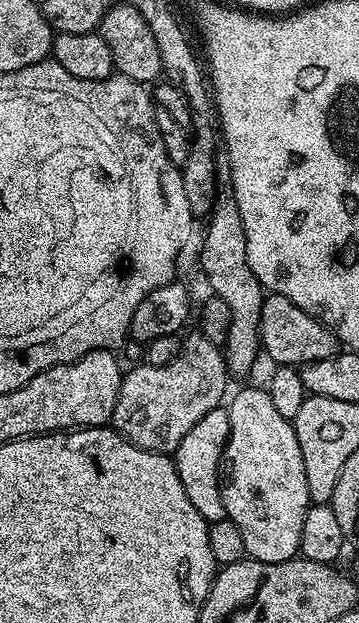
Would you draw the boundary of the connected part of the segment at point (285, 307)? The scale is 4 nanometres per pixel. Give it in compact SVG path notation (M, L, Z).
M268 293L262 303L259 344L263 352L277 366L303 367L316 361L330 359L341 352L342 346L336 336L318 319L314 319L302 307L290 303L286 295Z

